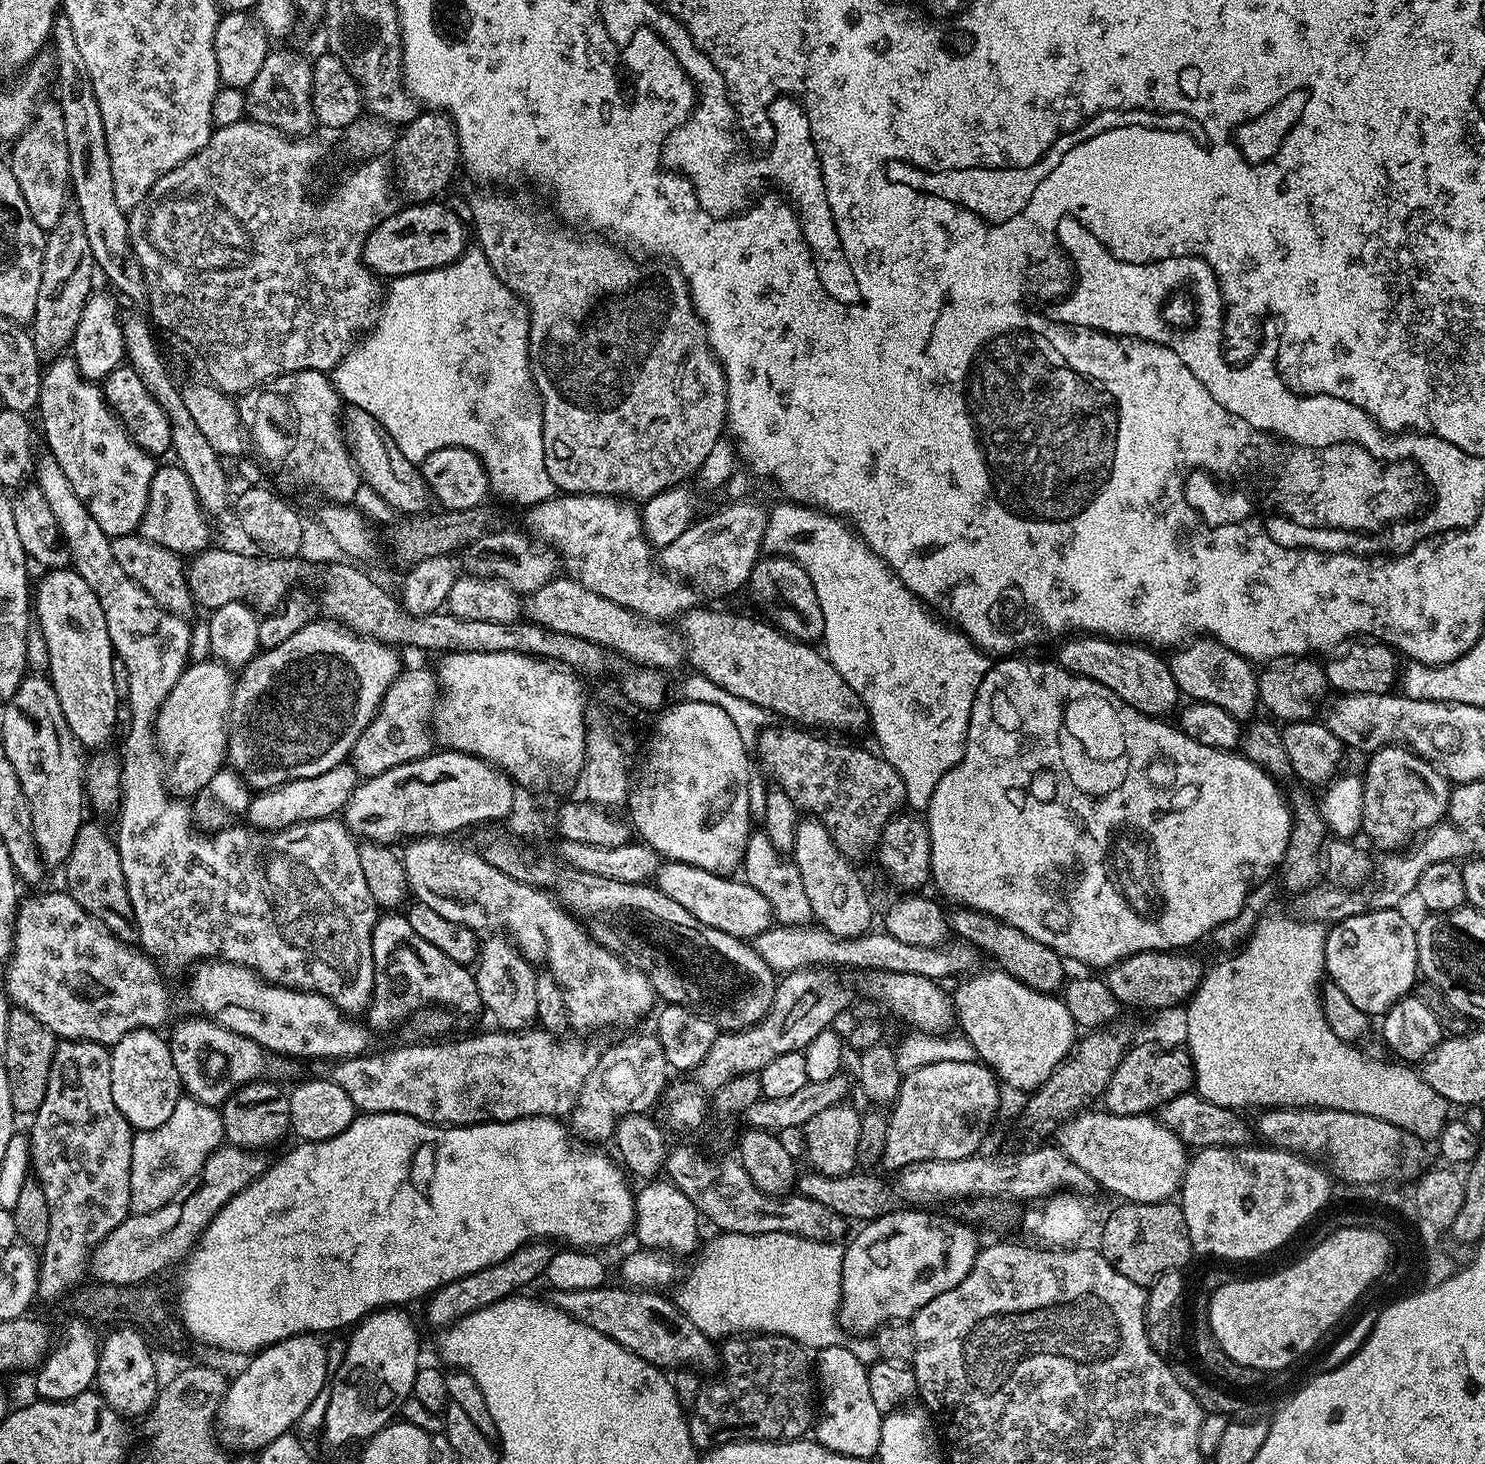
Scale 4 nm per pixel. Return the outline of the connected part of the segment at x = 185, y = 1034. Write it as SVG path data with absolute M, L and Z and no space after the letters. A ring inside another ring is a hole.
M211 1018L184 1020L170 1035L174 1066L183 1091L198 1102L223 1106L244 1084L265 1075L269 1053L261 1044L242 1034L224 1028Z

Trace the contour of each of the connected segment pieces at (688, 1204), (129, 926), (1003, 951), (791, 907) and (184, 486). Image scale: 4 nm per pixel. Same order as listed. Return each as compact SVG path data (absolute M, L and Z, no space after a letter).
M653 1179L644 1189L635 1193L636 1197L636 1222L634 1225L634 1236L641 1240L643 1247L648 1250L655 1250L673 1257L681 1258L687 1252L695 1253L700 1240L700 1222L702 1216L697 1208L682 1192L667 1179Z
M86 822L74 838L74 850L66 865L68 871L68 895L75 898L82 910L89 912L99 924L104 924L120 940L139 941L140 931L126 890L126 878L122 874L122 862L113 837L100 826Z
M956 906L953 912L947 913L946 919L951 931L959 939L967 944L973 944L983 953L990 952L997 960L999 967L1003 971L1009 972L1013 978L1020 980L1026 986L1030 986L1039 992L1056 994L1063 989L1066 983L1064 976L1065 961L1050 946L1036 942L1034 938L1028 937L1022 930L1016 929L1012 925L992 917L989 913L982 913L976 909Z
M762 830L748 833L746 850L742 861L742 880L758 890L769 902L772 911L771 919L780 926L802 926L812 924L814 917L810 910L810 897L806 894L802 882L802 874L798 874L798 866L793 864L785 853L779 852L770 842L770 838Z
M171 462L157 467L150 484L150 498L146 502L146 514L142 514L139 535L158 546L166 546L181 558L191 558L213 543L209 517L195 494L190 478L180 464Z

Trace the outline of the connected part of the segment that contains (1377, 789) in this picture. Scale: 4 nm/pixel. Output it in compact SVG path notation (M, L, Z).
M1388 745L1373 753L1365 772L1362 772L1363 804L1361 831L1367 835L1380 850L1403 850L1413 843L1414 837L1441 823L1447 815L1448 802L1451 796L1451 785L1441 775L1439 769L1433 767L1428 760L1422 759L1413 750L1401 745Z

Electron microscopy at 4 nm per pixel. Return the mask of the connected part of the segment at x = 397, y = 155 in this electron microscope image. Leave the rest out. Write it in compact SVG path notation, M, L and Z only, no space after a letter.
M424 110L416 116L414 122L405 125L397 135L392 159L399 170L396 182L399 189L406 191L416 202L428 202L435 199L452 180L459 167L460 148L453 122L443 112Z

